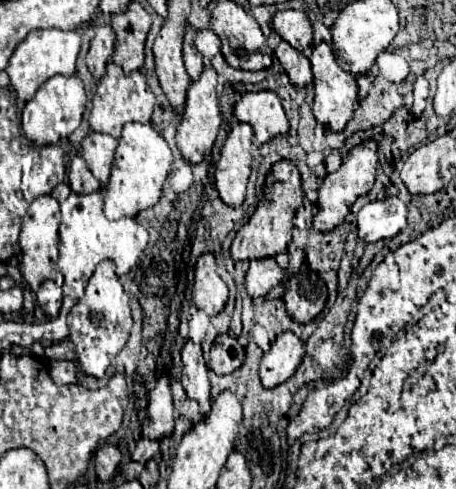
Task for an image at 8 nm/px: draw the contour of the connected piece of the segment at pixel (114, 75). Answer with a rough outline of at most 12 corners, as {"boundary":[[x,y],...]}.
{"boundary":[[109,62],[93,96],[93,132],[119,138],[149,124],[155,96],[141,72]]}

